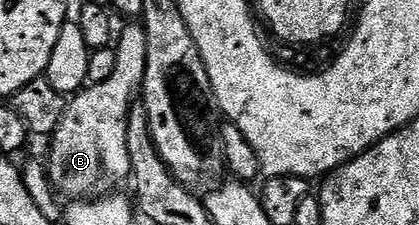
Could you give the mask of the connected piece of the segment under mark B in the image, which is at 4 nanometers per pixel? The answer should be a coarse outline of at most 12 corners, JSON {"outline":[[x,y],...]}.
{"outline":[[142,22],[68,102],[47,178],[68,200],[131,179],[127,118],[149,61]]}

